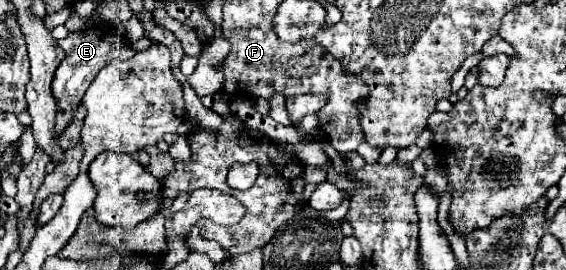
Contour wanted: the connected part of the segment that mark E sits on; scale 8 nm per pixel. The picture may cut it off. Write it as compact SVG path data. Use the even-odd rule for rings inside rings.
M90 25L82 31L72 31L72 33L68 33L68 37L64 37L56 43L66 53L66 57L58 65L58 69L54 73L54 79L52 79L52 95L54 95L56 105L58 105L54 133L58 137L70 125L70 121L74 119L74 115L66 115L66 113L78 109L78 105L82 101L82 95L86 93L88 85L94 81L96 73L114 59L130 59L136 51L132 49L132 43L124 35L102 35L100 25Z

